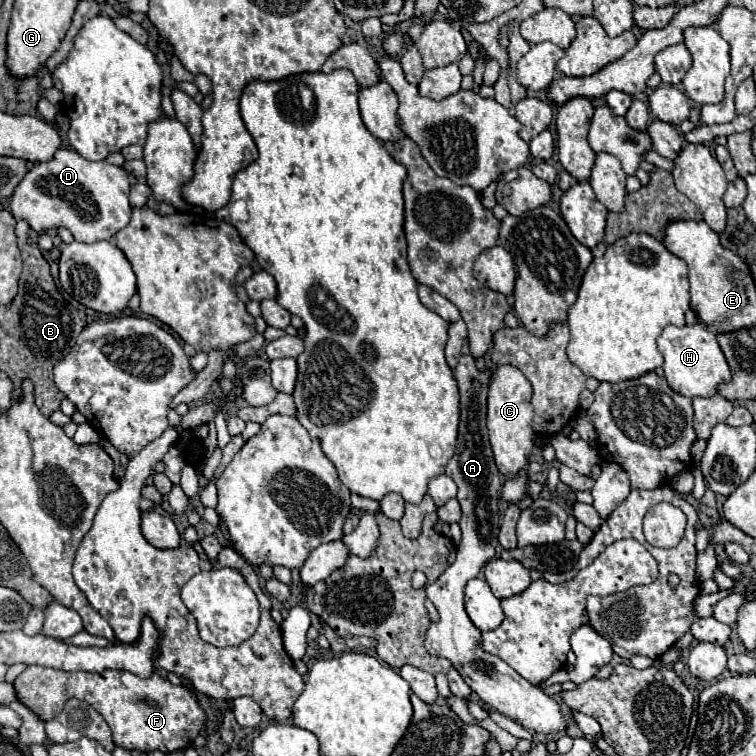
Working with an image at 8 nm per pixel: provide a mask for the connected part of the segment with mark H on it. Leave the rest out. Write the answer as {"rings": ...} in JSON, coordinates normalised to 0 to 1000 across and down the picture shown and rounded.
{"rings":[[[906,430],[906,433],[880,433],[869,448],[872,464],[880,472],[877,488],[885,504],[885,512],[906,525],[938,525],[948,517],[951,507],[967,504],[967,488],[959,478],[959,470],[948,454],[946,440],[940,440],[933,430]]]}

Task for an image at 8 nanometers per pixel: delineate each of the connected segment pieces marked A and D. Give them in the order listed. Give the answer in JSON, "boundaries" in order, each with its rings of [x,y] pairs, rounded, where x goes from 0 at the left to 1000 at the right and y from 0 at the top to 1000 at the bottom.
{"boundaries":[[[[612,470],[602,488],[602,504],[610,520],[610,560],[607,560],[607,583],[602,602],[591,612],[591,628],[602,636],[607,652],[604,663],[612,673],[612,687],[607,689],[612,713],[604,724],[604,739],[594,747],[594,753],[569,774],[562,774],[565,790],[581,808],[581,824],[565,832],[562,858],[570,866],[589,869],[599,877],[615,903],[652,938],[671,946],[673,951],[689,956],[694,964],[708,970],[724,972],[731,967],[750,964],[750,954],[742,943],[739,930],[721,919],[718,911],[705,909],[697,898],[692,898],[681,885],[676,885],[665,872],[649,866],[636,858],[636,835],[626,829],[615,803],[612,803],[612,782],[620,766],[631,763],[636,750],[655,737],[657,731],[657,708],[660,708],[660,647],[663,631],[652,610],[652,597],[644,578],[642,549],[644,549],[644,515],[647,515],[647,496],[636,496],[628,485],[628,475],[623,470]]],[[[78,197],[67,213],[46,218],[22,245],[15,261],[15,282],[20,290],[33,290],[49,308],[60,308],[73,300],[89,300],[102,319],[123,321],[134,316],[147,316],[155,306],[171,298],[176,279],[171,271],[171,250],[173,242],[163,221],[144,218],[142,213],[115,213],[94,197]]]]}

